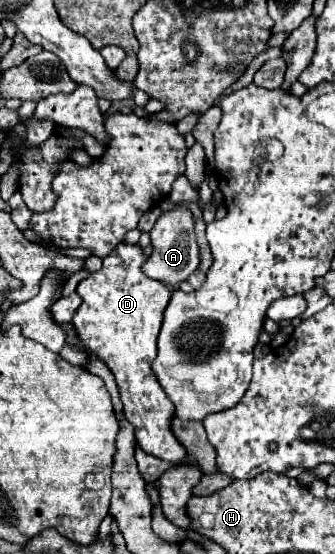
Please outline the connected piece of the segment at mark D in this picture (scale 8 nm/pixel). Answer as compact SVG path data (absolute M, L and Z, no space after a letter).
M121 243L113 255L115 257L109 255L103 259L101 271L91 273L77 285L77 295L83 303L71 323L81 345L93 351L111 369L123 401L123 415L135 427L139 447L153 457L181 461L187 451L169 429L175 409L151 371L151 361L157 355L157 335L163 311L175 289L141 271L143 263L149 259L141 245Z

